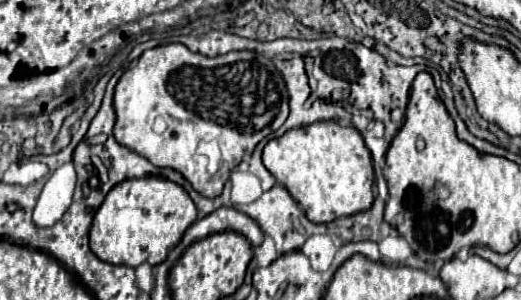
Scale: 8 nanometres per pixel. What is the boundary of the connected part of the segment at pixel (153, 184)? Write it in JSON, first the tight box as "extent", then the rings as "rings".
{"extent":[89,176,197,268],"rings":[[[157,176],[125,180],[109,192],[93,218],[89,232],[91,250],[109,264],[113,262],[137,268],[147,262],[151,266],[157,266],[167,260],[169,250],[179,244],[185,230],[195,220],[197,208],[181,186]]]}

